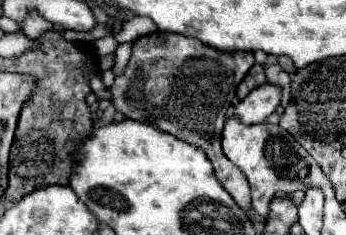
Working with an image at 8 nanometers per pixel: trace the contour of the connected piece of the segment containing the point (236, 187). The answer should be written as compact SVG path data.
M153 32L133 42L131 60L111 86L115 110L125 118L155 126L201 148L211 160L221 186L247 214L253 212L251 188L241 170L221 152L221 130L235 90L253 64L255 58L251 52L221 52L205 46L197 38Z

